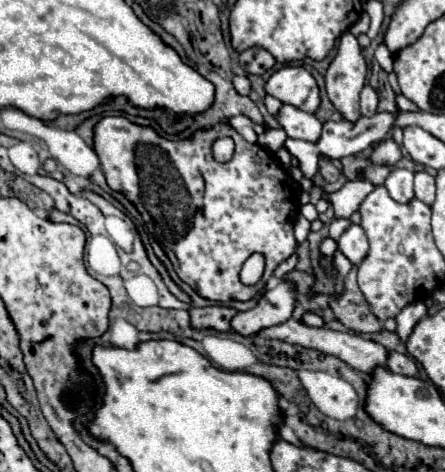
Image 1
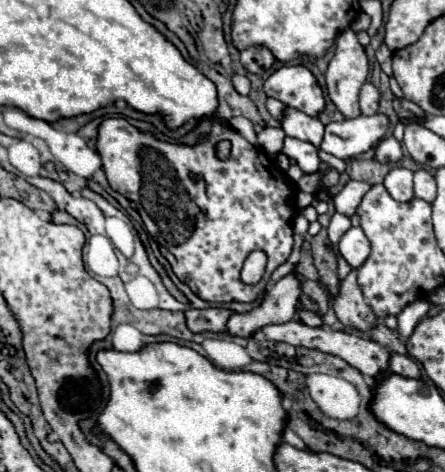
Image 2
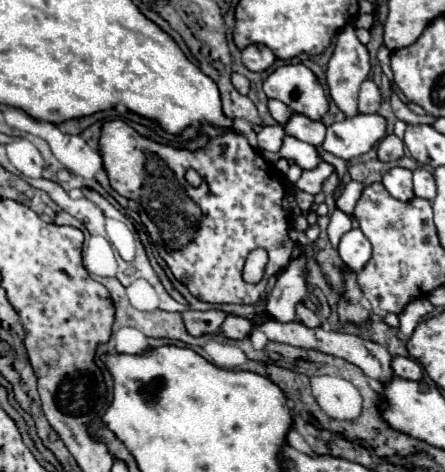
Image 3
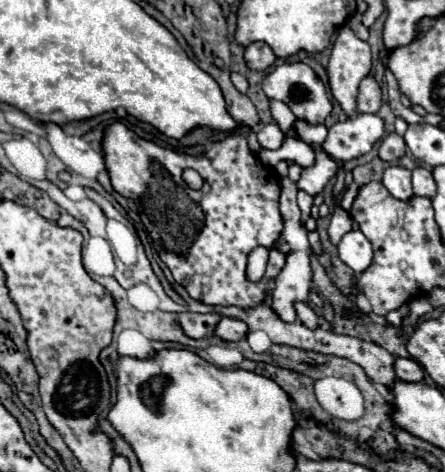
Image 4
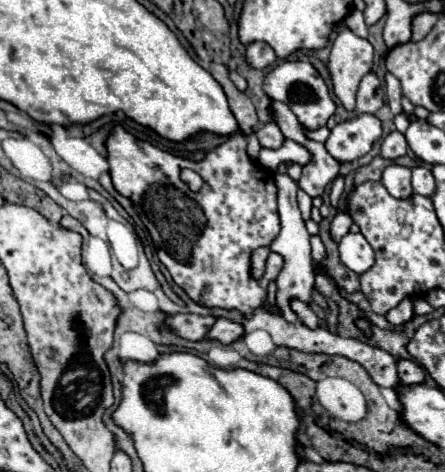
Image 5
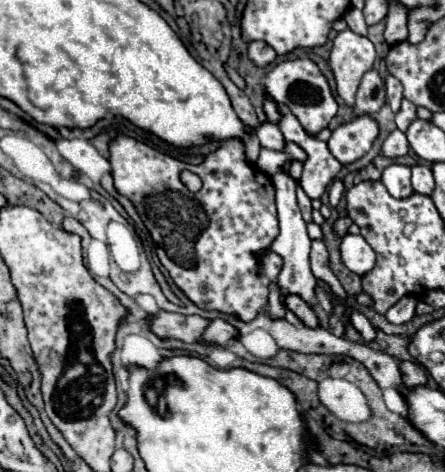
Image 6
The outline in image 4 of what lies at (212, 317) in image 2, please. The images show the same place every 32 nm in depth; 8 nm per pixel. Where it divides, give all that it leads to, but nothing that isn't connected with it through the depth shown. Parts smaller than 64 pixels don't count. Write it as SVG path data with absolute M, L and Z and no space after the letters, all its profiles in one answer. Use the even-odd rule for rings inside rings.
M184 312L184 314L178 314L176 322L178 322L178 326L182 328L182 332L188 338L198 340L198 338L210 336L220 318L222 318L220 314L194 314L194 312Z

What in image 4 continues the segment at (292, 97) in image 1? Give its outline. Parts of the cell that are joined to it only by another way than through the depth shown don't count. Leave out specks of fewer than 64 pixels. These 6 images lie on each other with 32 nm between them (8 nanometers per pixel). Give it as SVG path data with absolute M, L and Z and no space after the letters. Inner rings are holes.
M284 62L284 64L276 66L264 78L264 86L262 88L264 88L268 98L288 104L288 108L296 114L296 118L308 122L310 126L324 124L324 120L332 114L332 100L330 100L330 96L326 92L326 86L316 76L316 72L304 62Z

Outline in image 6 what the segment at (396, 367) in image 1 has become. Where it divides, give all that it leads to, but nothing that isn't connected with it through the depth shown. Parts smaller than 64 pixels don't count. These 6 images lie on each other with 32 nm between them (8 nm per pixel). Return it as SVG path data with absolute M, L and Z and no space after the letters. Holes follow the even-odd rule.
M400 362L400 370L404 376L404 386L408 390L412 390L416 386L426 386L426 382L428 382L426 370L422 366L418 366L416 362Z

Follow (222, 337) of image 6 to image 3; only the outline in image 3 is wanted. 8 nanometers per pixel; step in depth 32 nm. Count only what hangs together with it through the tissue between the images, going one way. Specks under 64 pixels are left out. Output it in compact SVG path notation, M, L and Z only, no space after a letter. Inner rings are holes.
M228 316L224 320L224 324L220 326L220 334L224 338L230 338L230 340L242 340L244 336L250 334L250 330L254 328L256 322L260 322L260 318L246 320L246 318L240 318L240 316Z

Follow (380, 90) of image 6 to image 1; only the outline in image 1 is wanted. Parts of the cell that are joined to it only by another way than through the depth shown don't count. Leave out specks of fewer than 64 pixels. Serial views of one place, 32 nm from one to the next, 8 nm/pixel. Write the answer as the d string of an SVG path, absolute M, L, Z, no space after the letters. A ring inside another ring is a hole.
M366 84L360 92L360 112L362 116L372 116L376 114L376 108L378 108L378 94L370 84Z

